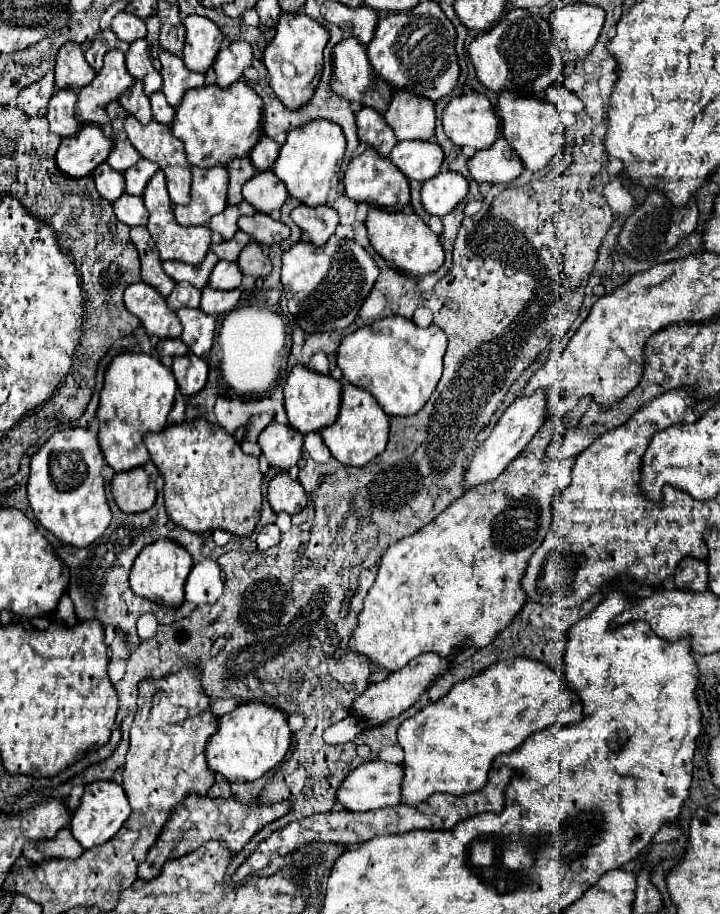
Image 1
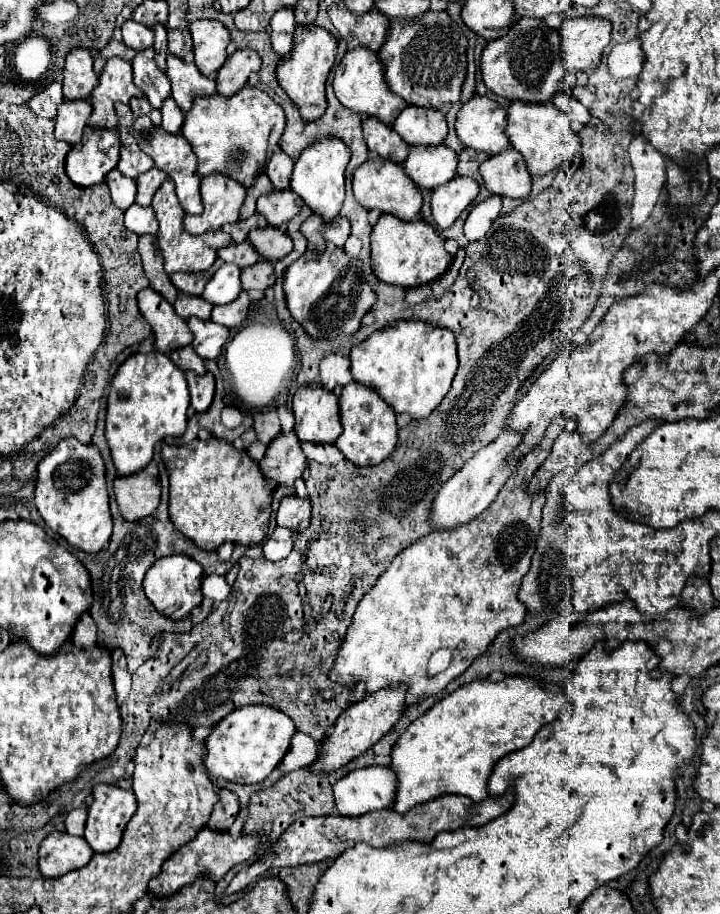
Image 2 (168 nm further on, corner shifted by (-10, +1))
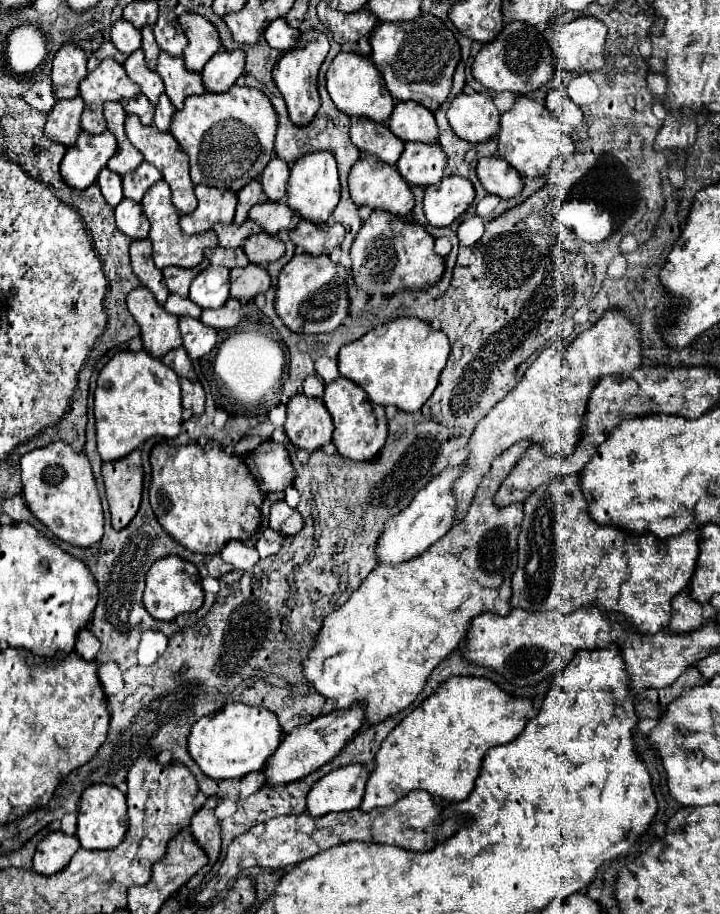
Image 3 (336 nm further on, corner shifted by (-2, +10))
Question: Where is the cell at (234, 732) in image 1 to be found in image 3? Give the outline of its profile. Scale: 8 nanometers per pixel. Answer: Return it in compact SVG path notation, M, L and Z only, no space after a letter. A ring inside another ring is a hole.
M241 702L227 704L223 710L203 716L191 726L187 736L187 752L201 768L203 774L215 780L243 778L249 772L261 770L267 758L281 742L281 728L277 716L259 706L247 706Z

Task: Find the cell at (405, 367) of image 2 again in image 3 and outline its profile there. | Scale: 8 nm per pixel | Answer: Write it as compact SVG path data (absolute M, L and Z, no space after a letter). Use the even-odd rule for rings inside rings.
M397 318L369 330L363 338L345 344L337 362L343 378L359 384L371 402L397 406L403 412L419 410L433 394L449 356L449 340L419 318Z

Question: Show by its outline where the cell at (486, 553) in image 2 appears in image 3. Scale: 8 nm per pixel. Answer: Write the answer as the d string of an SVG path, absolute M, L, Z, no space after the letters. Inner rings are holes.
M515 444L493 460L491 470L483 476L475 498L463 522L455 524L441 540L437 540L423 556L399 566L379 564L361 588L337 612L331 612L317 632L315 646L303 660L303 674L315 690L327 700L335 700L335 710L349 710L353 704L363 704L363 728L375 726L389 716L407 708L423 690L433 668L465 640L471 618L483 612L507 616L511 612L511 576L517 568L517 534L523 520L523 504L497 508L493 496L503 478L515 466L515 460L529 444Z

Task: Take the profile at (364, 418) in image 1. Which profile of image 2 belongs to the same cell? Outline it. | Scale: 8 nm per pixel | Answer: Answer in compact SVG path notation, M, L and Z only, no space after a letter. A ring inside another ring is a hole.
M353 381L343 387L339 395L339 409L343 433L337 437L335 445L345 455L345 459L363 467L363 465L377 465L393 453L397 443L395 411L379 397L379 393Z

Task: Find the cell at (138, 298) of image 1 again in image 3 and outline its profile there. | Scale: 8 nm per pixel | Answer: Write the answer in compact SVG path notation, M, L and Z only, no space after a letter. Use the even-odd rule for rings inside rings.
M139 286L131 290L127 296L127 308L141 328L143 348L151 352L151 356L163 358L169 350L181 348L183 340L177 328L179 318L167 314L167 310L157 304L147 288Z

